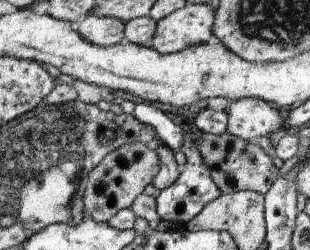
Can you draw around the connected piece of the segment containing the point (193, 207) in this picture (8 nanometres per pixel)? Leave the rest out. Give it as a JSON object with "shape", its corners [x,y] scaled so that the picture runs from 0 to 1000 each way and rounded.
{"shape":[[[616,512],[594,536],[584,600],[600,628],[600,656],[587,668],[577,712],[548,748],[516,764],[503,788],[500,832],[523,884],[603,892],[626,876],[671,808],[694,800],[716,776],[710,752],[681,712],[677,680],[655,648],[626,544],[629,528]]]}

